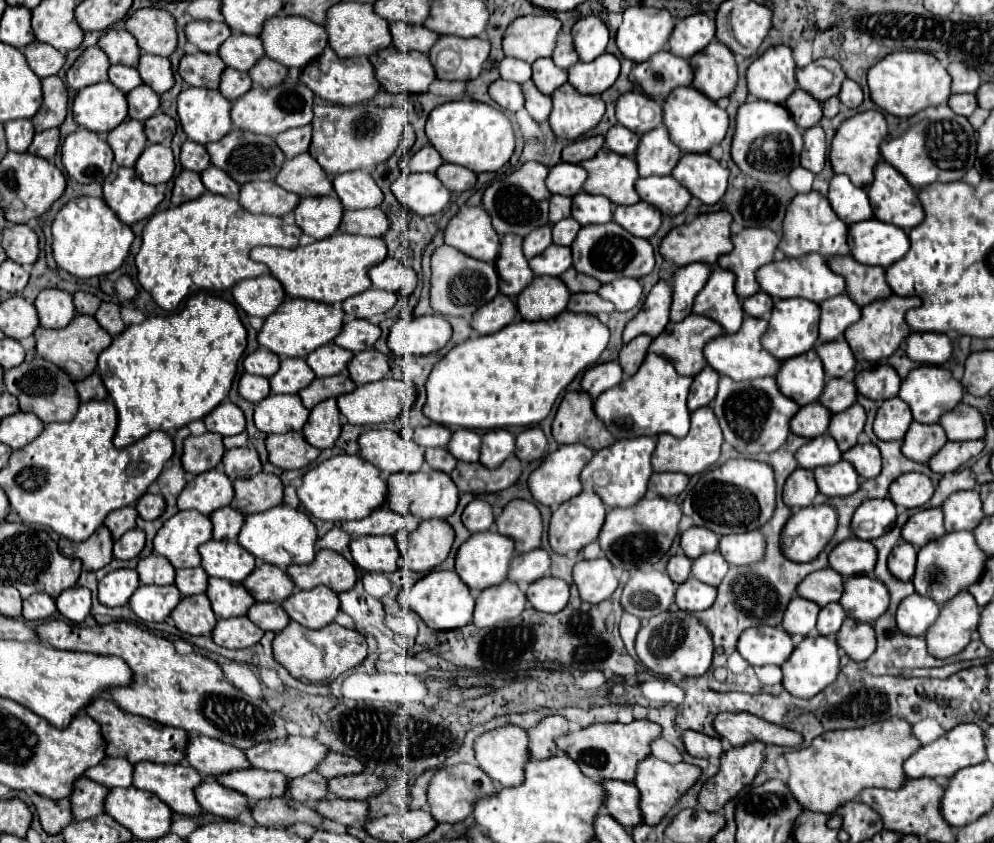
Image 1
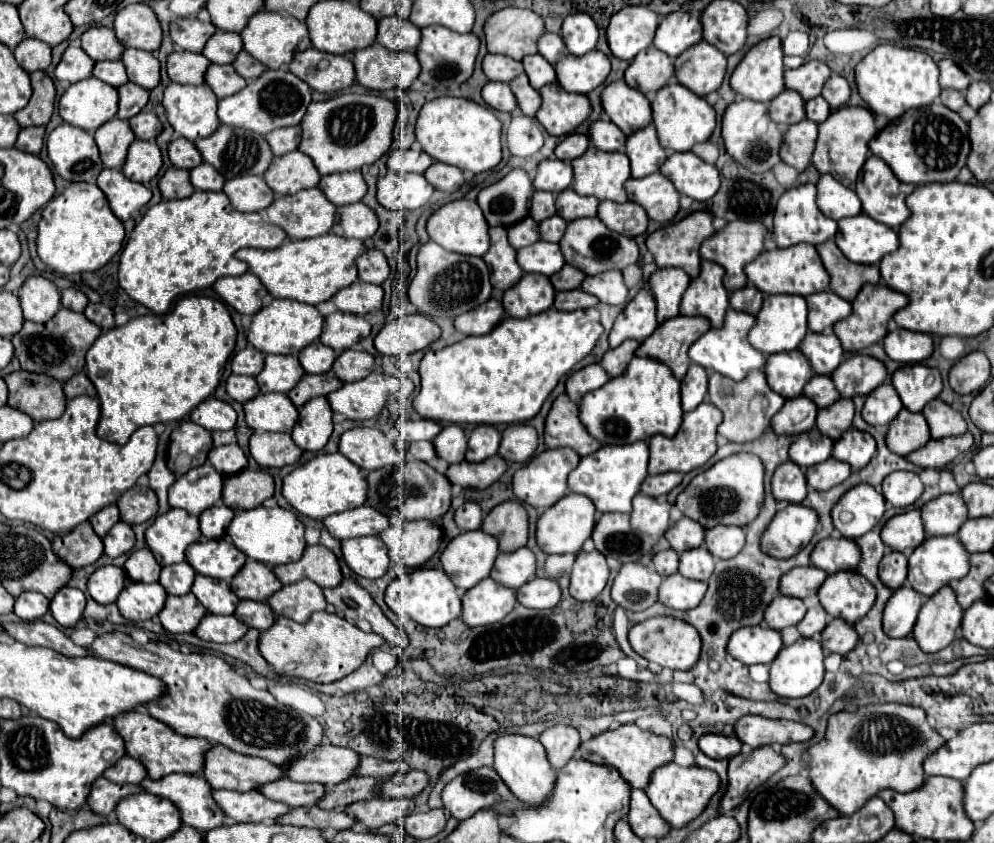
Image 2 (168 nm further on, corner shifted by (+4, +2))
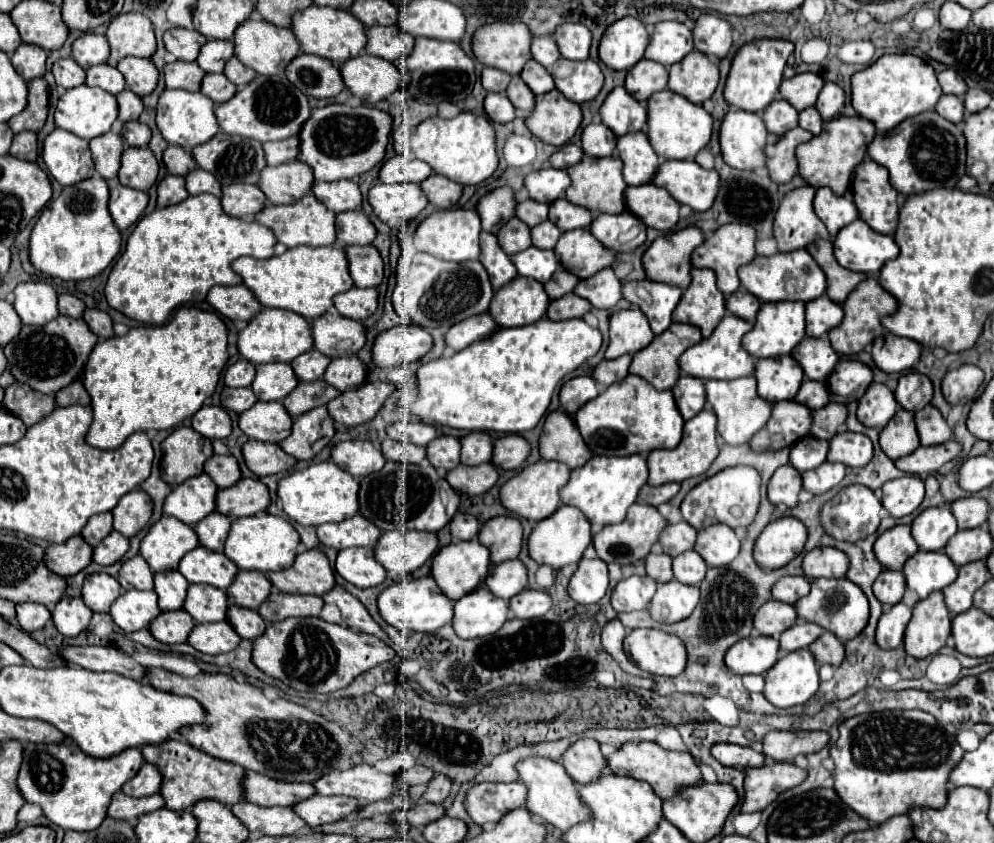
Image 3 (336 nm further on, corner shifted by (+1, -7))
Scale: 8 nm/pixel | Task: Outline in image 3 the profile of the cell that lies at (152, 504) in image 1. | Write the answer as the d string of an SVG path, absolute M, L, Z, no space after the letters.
M133 489L123 495L119 505L113 509L113 527L125 537L137 535L153 515L153 501L143 489Z

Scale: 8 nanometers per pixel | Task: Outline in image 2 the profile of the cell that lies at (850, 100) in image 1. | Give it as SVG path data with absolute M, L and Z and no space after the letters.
M832 74L832 76L826 80L824 88L822 88L822 98L830 104L830 108L832 108L832 110L840 108L840 106L842 106L842 104L846 104L846 100L850 98L848 82L846 82L842 76Z

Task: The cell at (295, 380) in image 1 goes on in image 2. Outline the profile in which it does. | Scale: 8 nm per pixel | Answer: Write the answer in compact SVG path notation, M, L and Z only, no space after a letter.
M268 354L264 360L264 368L256 374L256 382L260 392L288 392L292 390L298 380L304 376L300 362L296 356L276 356Z

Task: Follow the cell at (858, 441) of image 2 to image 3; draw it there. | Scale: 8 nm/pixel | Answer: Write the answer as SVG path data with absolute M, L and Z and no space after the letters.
M843 431L829 441L827 461L843 463L845 467L865 467L873 457L873 443L863 433Z

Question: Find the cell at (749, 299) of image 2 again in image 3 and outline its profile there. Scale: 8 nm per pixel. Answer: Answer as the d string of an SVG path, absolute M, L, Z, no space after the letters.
M735 291L727 299L727 311L741 317L741 319L745 319L745 321L751 321L751 323L755 321L759 307L761 307L761 301L755 295L747 293L747 291Z

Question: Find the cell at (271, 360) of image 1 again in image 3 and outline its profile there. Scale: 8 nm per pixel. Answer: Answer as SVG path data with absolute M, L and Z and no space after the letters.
M239 359L237 363L229 365L225 371L225 385L227 387L249 387L255 379L257 367L245 359Z

